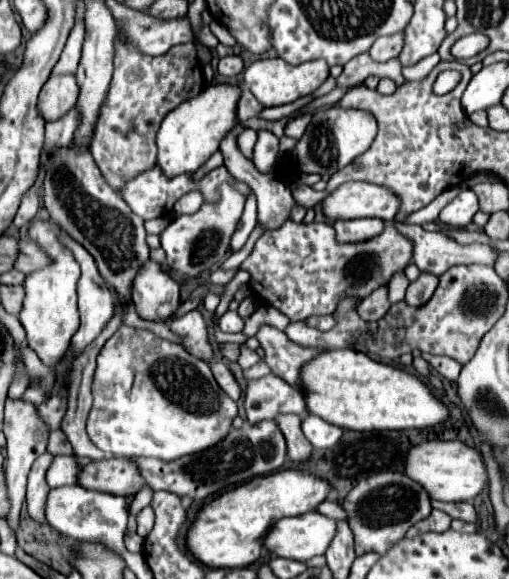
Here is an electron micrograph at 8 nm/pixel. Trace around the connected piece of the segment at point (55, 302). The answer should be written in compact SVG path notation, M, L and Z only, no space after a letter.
M38 218L30 224L30 236L40 244L40 248L44 248L46 254L50 254L52 264L28 274L24 282L26 288L24 308L18 316L28 334L28 346L50 368L54 368L60 362L60 358L66 354L70 340L80 326L78 306L76 306L76 282L80 278L80 266L74 260L72 252L58 242L58 234L60 234L58 228L60 228L58 224Z

